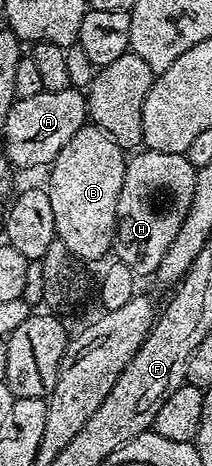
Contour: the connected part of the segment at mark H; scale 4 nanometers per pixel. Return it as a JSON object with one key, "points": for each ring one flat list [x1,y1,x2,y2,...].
{"points":[[148,149,137,157,129,156,124,167,122,191,118,191,116,234,112,240,115,260,126,263,137,278,155,274,162,255,170,249,190,199,194,199,196,169,182,153]]}

